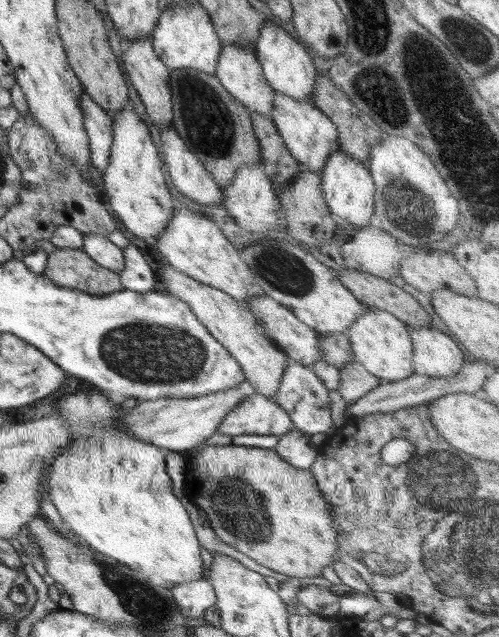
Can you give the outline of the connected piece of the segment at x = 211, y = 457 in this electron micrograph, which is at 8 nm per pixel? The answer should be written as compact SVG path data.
M208 445L200 449L196 455L193 455L188 463L188 468L197 472L197 477L201 481L196 490L191 491L191 499L203 511L205 511L210 526L217 534L217 537L234 547L237 551L241 551L243 555L247 555L266 568L277 573L292 577L317 577L322 575L323 568L331 566L337 559L338 555L338 527L334 524L332 511L328 501L324 498L321 490L317 487L310 470L302 470L289 465L276 451L267 448L247 447L239 445Z

